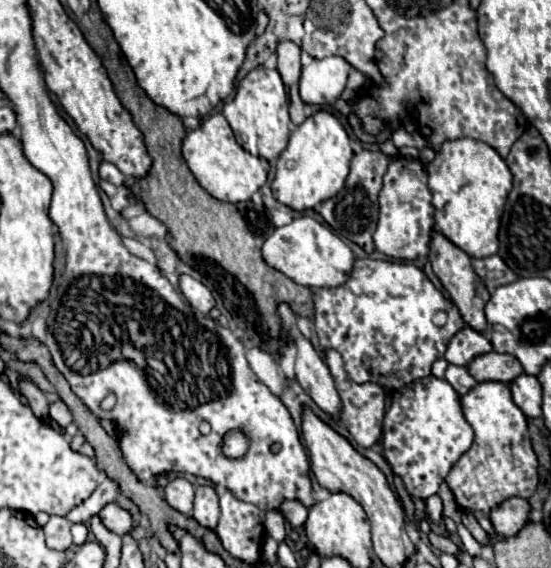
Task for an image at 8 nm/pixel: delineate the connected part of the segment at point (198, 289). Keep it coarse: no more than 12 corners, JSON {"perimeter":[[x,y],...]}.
{"perimeter":[[181,275],[179,287],[191,307],[213,309],[211,291],[197,279]]}

